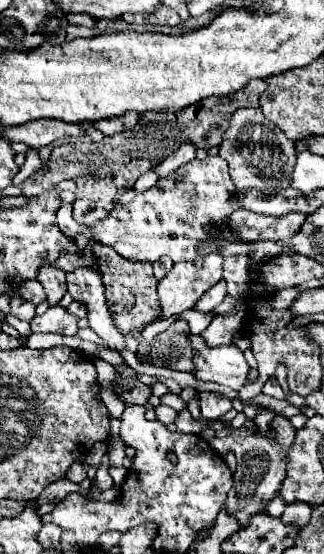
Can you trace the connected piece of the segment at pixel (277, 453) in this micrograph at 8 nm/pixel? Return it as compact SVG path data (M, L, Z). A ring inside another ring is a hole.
M277 416L273 420L273 428L275 428L275 440L267 440L265 436L253 436L247 430L235 430L231 436L227 438L217 438L213 436L209 440L209 444L221 454L225 456L229 450L235 452L237 456L237 468L233 472L233 488L229 490L227 496L227 510L239 520L241 526L245 526L249 522L249 516L259 512L259 502L261 500L271 500L275 496L275 492L281 488L283 480L285 480L285 466L287 466L287 450L293 444L293 432L295 428L291 426L291 422L283 416Z

